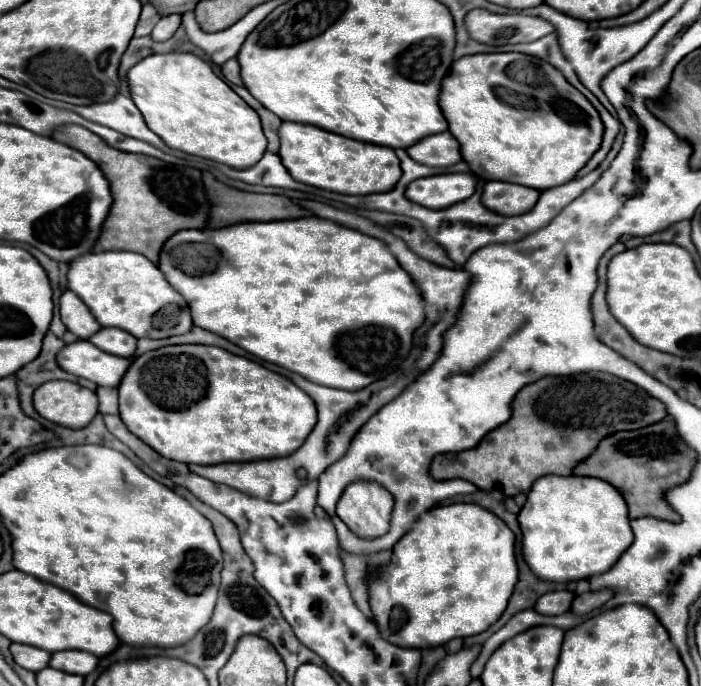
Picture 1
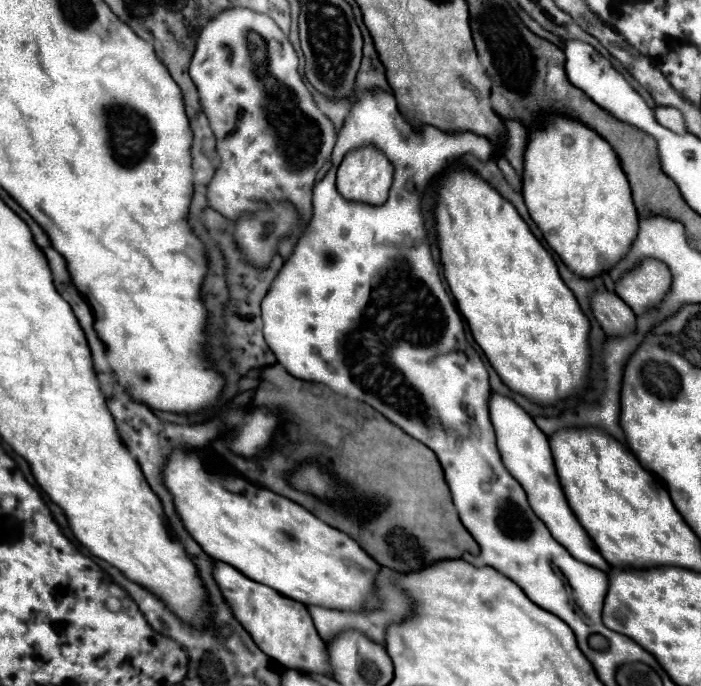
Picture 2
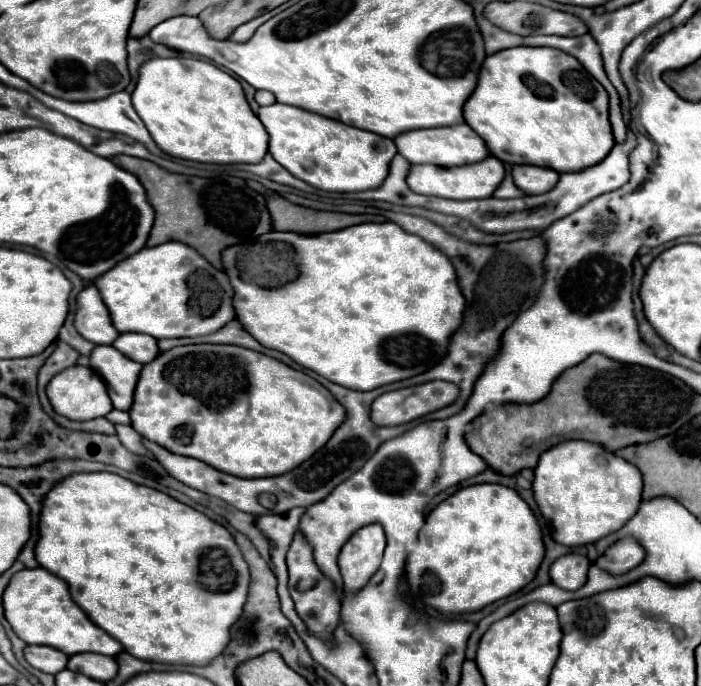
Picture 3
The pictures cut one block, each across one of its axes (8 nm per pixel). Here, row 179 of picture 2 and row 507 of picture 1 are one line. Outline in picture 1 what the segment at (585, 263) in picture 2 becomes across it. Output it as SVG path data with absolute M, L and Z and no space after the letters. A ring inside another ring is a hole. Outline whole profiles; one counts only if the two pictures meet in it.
M538 478L528 492L518 522L522 530L524 560L540 580L548 582L572 582L604 574L634 540L622 494L600 478Z

